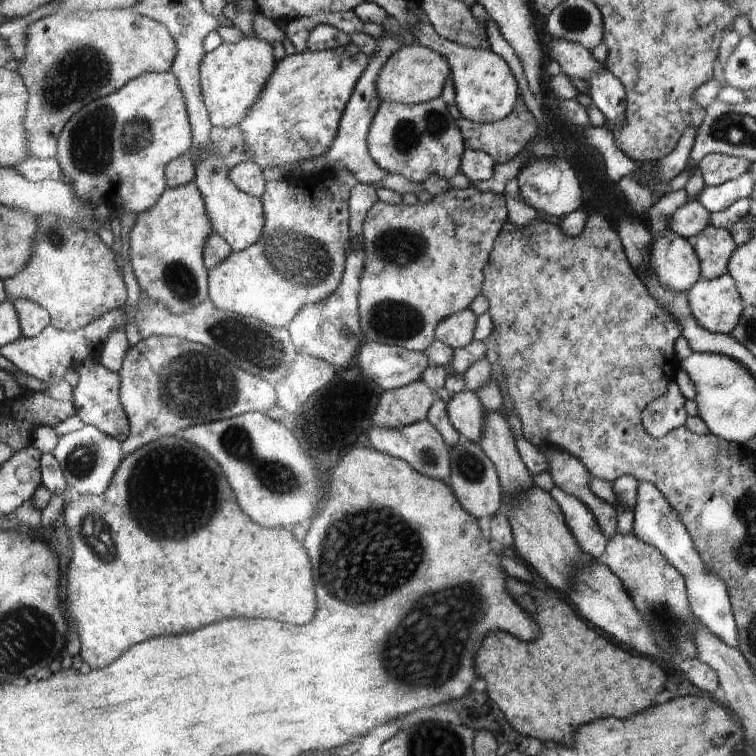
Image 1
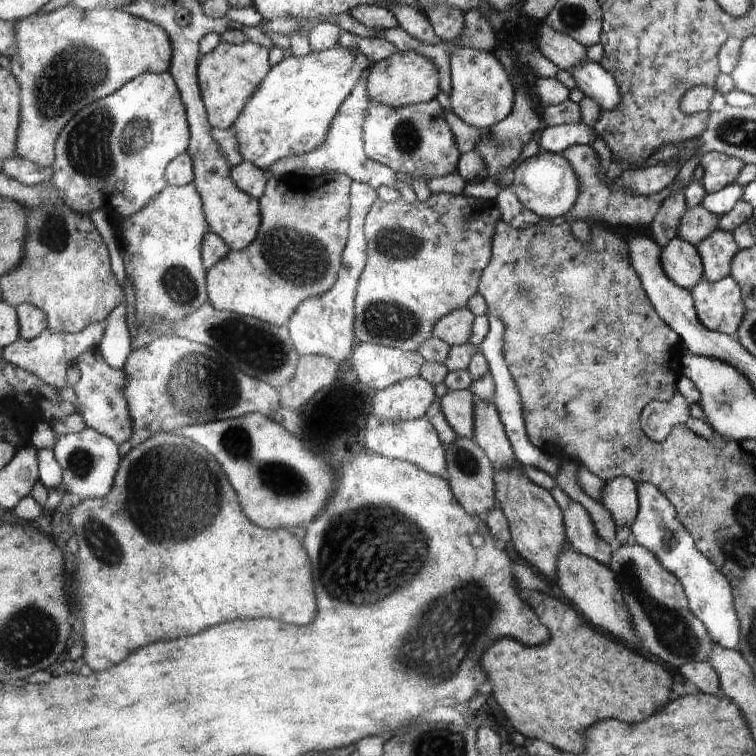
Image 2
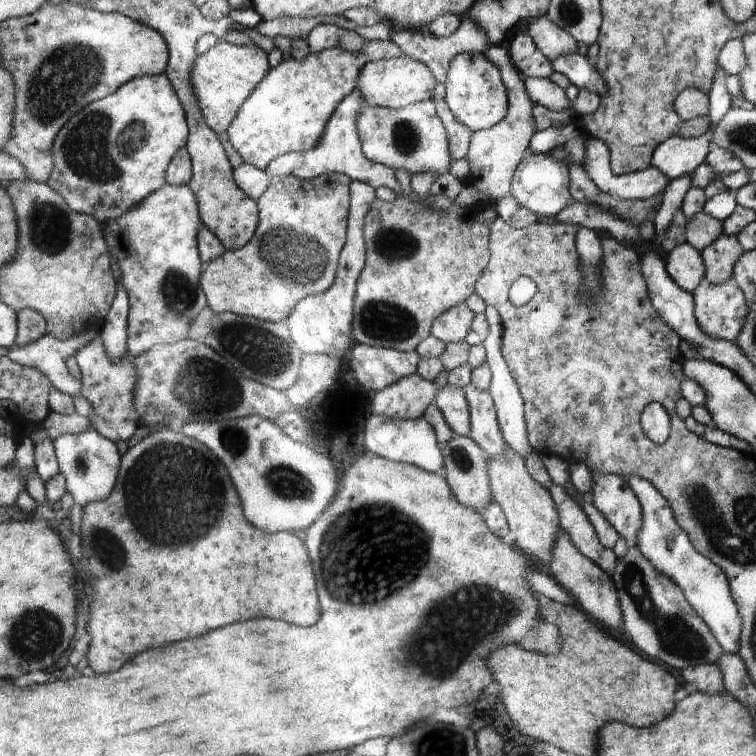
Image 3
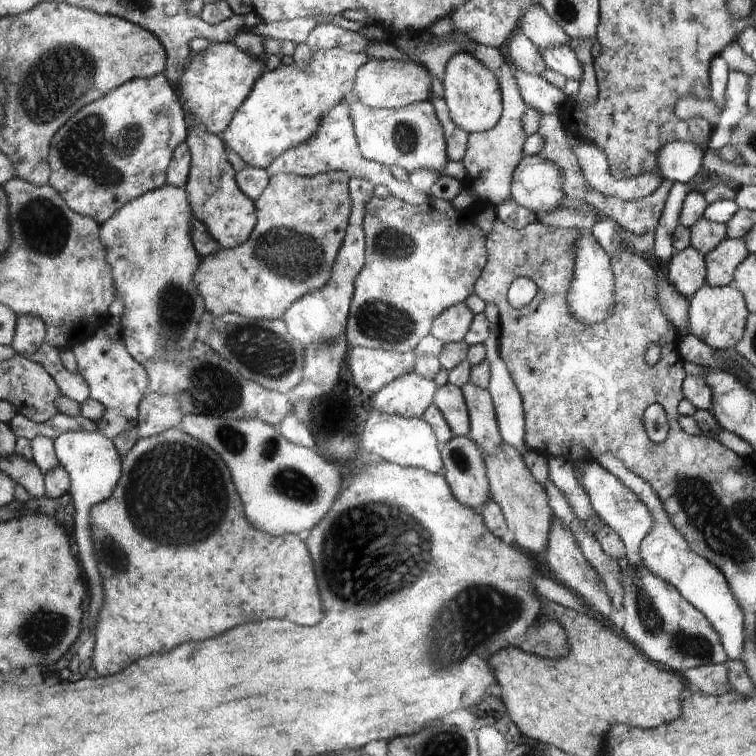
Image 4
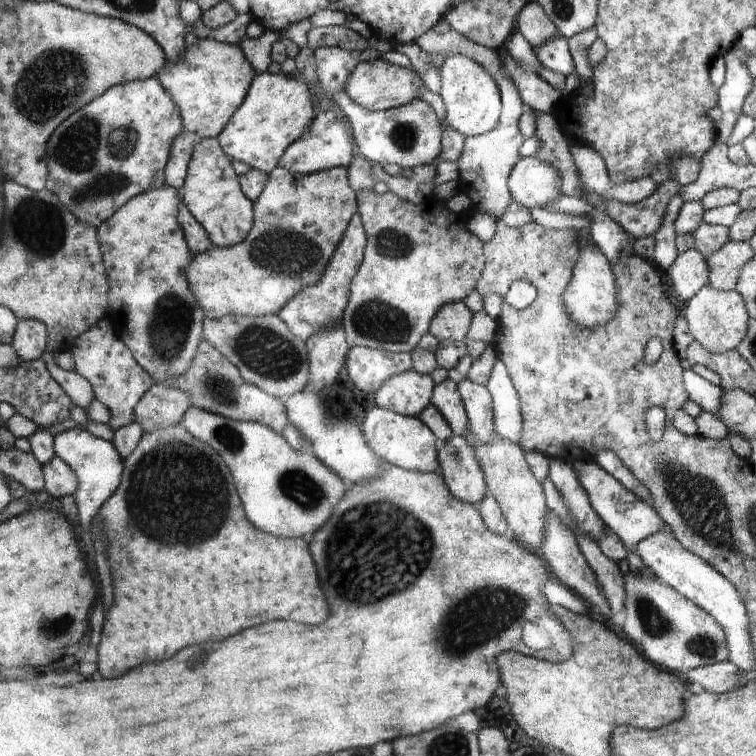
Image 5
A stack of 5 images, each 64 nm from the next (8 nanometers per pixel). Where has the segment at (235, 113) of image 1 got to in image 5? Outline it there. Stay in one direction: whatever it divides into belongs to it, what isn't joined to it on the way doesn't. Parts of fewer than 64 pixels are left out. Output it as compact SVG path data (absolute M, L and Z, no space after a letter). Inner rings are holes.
M200 38L190 46L176 62L168 62L166 70L157 75L160 84L179 109L183 124L182 133L176 137L165 168L165 179L169 186L183 193L183 187L194 146L206 137L218 138L226 124L242 104L258 72L249 62L248 56L238 45L230 45L213 39Z

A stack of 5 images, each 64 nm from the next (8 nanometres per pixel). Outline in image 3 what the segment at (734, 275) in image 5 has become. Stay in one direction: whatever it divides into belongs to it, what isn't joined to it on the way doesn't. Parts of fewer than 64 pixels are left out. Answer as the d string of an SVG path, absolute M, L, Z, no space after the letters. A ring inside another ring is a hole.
M722 232L712 245L706 246L706 249L700 252L704 258L705 279L713 284L727 282L733 277L736 262L744 256L744 252L736 235Z

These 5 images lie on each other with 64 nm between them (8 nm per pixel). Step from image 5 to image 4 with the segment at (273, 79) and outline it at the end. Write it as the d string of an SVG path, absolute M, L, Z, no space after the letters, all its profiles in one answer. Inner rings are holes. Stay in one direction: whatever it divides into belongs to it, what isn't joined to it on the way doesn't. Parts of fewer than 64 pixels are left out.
M334 47L316 50L302 66L293 62L272 71L265 68L221 136L225 146L247 165L266 170L282 153L308 142L316 134L320 118L353 90L358 69L369 59L366 53Z

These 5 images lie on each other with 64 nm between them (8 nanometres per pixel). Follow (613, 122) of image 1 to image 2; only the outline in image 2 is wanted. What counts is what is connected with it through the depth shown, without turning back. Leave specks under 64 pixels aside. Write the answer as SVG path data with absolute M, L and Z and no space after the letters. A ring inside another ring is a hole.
M588 59L568 72L573 85L593 99L602 111L614 111L620 105L621 93L616 80L599 63Z

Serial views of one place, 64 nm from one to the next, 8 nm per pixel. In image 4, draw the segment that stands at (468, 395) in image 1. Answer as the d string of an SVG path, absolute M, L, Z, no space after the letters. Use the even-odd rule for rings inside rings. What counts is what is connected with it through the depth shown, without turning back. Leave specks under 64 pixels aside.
M446 382L438 387L434 405L445 415L446 422L456 436L467 436L470 430L468 403L461 387Z

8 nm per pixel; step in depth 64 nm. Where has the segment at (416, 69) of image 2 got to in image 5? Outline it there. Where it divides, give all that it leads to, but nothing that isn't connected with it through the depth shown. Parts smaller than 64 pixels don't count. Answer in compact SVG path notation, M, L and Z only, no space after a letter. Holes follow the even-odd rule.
M378 57L371 61L361 62L357 66L349 78L345 92L360 107L381 112L402 107L412 103L415 99L421 99L425 88L423 79L412 66L397 66Z

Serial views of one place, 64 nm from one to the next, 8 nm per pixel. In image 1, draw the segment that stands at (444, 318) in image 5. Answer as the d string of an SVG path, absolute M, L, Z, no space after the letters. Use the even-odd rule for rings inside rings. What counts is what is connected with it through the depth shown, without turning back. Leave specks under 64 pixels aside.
M469 309L446 318L437 327L436 342L443 343L454 351L471 345L476 336L477 318Z

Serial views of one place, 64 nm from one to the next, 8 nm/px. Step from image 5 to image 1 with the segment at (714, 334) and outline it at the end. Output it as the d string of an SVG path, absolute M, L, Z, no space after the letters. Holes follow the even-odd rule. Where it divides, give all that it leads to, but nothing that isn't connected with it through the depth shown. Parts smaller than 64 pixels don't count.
M729 273L716 279L700 278L685 296L694 320L710 333L730 335L743 314L744 300Z

